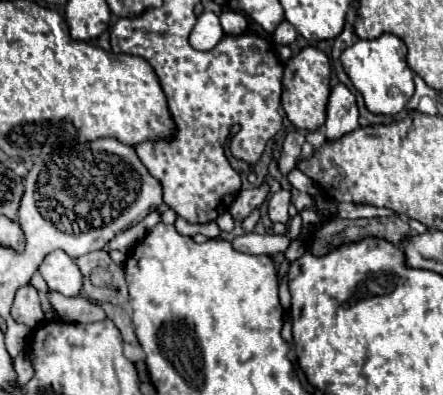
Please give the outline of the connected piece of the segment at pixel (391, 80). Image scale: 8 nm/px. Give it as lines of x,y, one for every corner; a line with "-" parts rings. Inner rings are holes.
381,34
379,38
373,40
357,40
353,46
343,50
341,54
343,68
351,78
353,86
361,92
365,106
373,114
397,114
413,96
415,92
413,72
405,56
407,56
407,46
395,34

